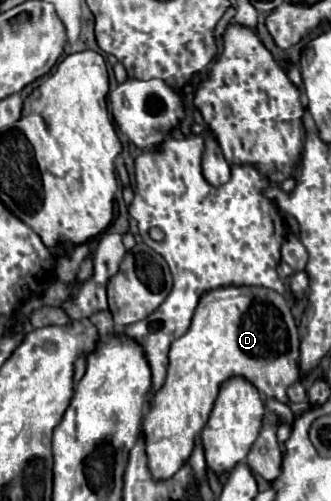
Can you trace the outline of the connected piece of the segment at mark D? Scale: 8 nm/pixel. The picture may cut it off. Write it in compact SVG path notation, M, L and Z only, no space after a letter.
M222 287L204 293L196 307L190 329L186 331L186 335L178 337L170 346L168 377L164 385L152 395L152 403L142 421L142 435L146 437L144 445L146 445L148 469L152 477L156 481L170 479L174 477L174 473L178 473L178 469L182 469L188 463L194 451L194 439L204 429L222 383L226 383L230 377L244 377L260 393L288 405L294 417L300 417L304 411L308 411L308 405L296 405L286 397L288 385L292 385L298 379L298 345L300 339L298 331L294 329L294 317L290 305L276 291L264 287Z

